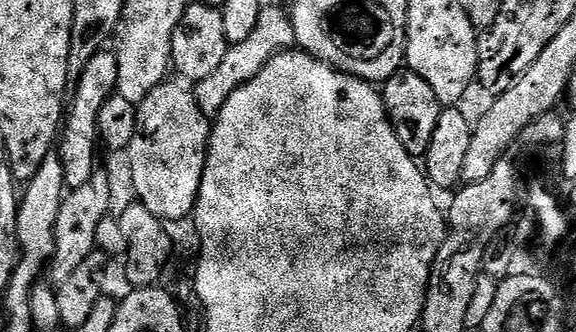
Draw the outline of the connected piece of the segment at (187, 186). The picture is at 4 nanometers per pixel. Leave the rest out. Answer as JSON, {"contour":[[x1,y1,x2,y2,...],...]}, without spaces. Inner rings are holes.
{"contour":[[172,80,153,88,137,109,137,128,127,147,133,163,137,201,164,224,190,219,195,212,201,176,205,172,207,148,211,145,212,119,198,107,190,89,186,90]]}

